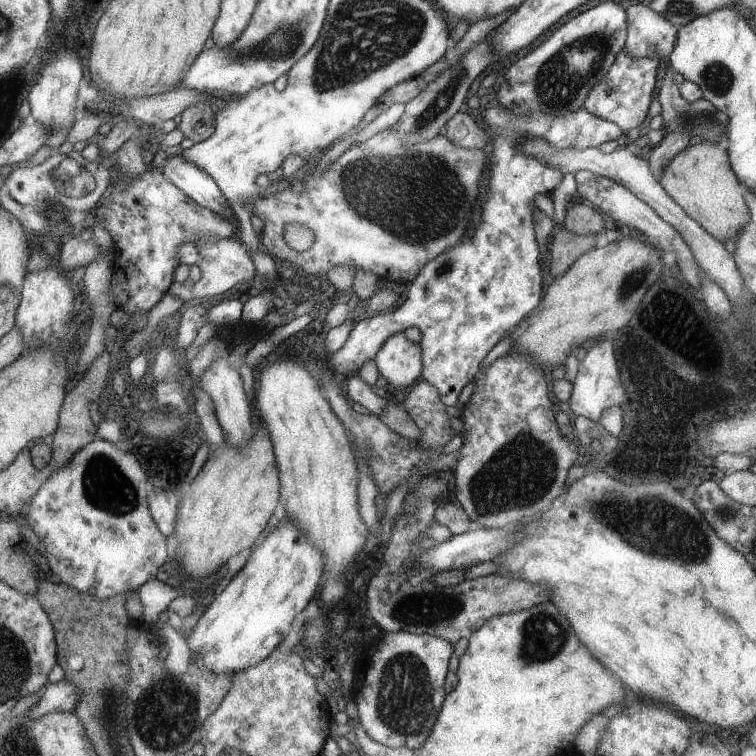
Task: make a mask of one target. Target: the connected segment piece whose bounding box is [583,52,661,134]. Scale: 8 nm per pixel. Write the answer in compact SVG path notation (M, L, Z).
M621 52L607 78L588 94L583 108L597 118L606 119L622 127L627 134L630 128L636 128L646 120L646 112L650 108L650 102L654 100L658 62L661 62L658 58L634 58L626 52Z

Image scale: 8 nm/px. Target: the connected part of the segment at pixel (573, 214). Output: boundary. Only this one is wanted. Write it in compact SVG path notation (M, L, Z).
M575 200L567 210L562 227L572 234L600 234L606 229L604 214Z

